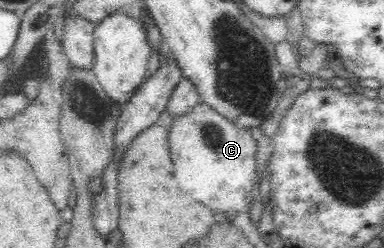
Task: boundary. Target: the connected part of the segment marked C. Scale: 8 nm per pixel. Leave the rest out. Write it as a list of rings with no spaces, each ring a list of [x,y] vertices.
[[[202,100],[186,112],[172,114],[172,118],[167,135],[174,178],[180,190],[192,194],[194,200],[202,202],[214,212],[222,210],[226,220],[233,220],[239,213],[247,211],[253,200],[256,155],[262,150],[260,143],[252,138],[250,128],[236,126]]]

